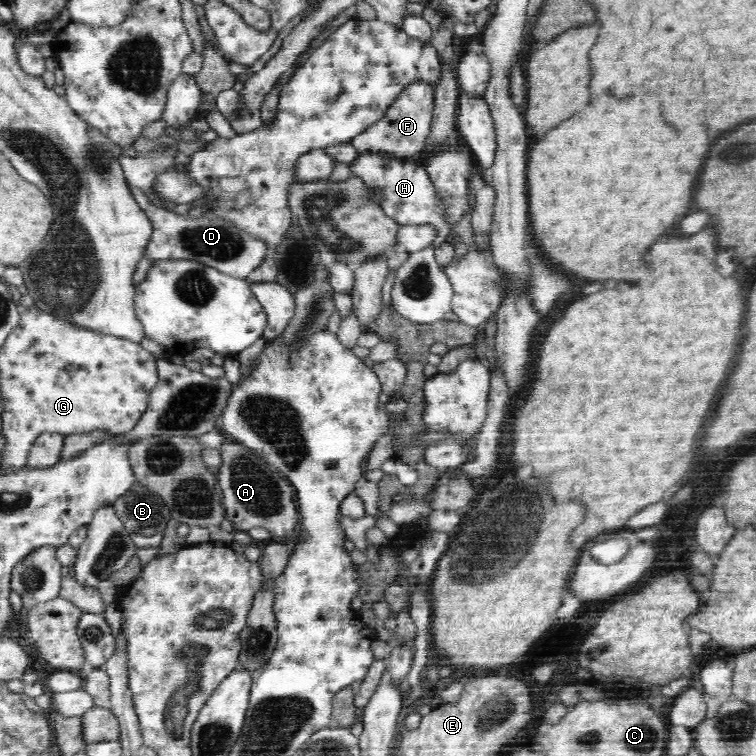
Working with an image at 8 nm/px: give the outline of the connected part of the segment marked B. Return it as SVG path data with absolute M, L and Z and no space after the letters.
M139 482L119 496L112 508L129 533L136 532L142 536L162 532L172 513L168 512L161 496Z

